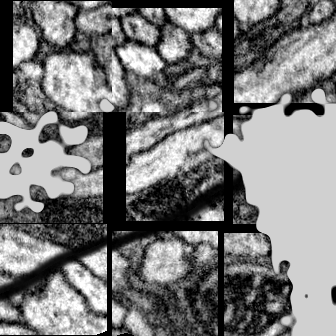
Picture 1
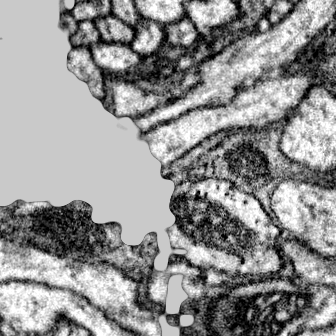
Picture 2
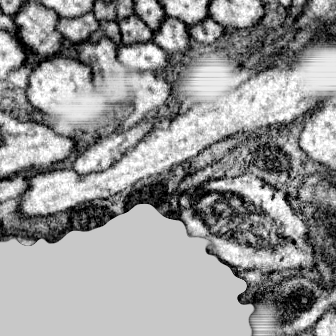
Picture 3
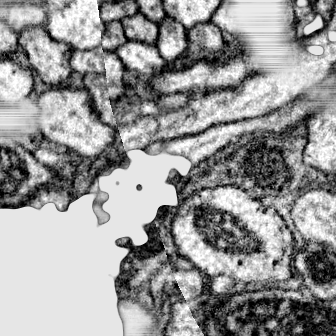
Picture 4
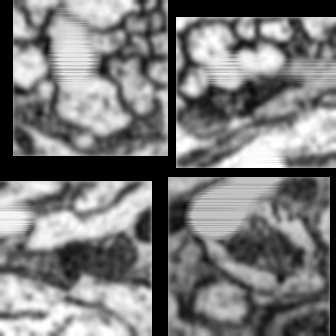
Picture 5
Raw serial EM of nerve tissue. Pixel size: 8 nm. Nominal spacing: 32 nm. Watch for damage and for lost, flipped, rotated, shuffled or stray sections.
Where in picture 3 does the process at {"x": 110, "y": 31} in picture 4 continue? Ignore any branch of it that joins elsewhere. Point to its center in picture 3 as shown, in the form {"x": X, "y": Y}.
{"x": 110, "y": 30}

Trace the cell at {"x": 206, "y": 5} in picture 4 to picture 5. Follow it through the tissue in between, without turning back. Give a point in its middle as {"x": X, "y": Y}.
{"x": 212, "y": 45}

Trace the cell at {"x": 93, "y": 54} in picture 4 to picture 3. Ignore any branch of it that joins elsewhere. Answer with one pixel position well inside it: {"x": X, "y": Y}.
{"x": 77, "y": 31}

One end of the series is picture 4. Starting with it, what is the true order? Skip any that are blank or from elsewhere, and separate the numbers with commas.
4, 1, 2, 5, 3

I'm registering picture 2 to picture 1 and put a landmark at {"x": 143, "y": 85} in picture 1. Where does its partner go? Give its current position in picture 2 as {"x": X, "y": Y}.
{"x": 116, "y": 76}

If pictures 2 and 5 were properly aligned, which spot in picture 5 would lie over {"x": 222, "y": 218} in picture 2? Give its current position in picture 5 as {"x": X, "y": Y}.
{"x": 265, "y": 236}

